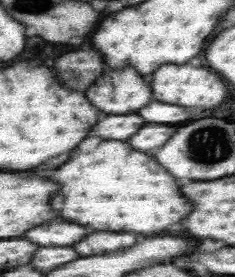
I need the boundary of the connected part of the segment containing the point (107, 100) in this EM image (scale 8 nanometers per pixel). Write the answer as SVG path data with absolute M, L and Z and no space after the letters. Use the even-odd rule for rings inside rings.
M133 66L117 69L105 68L98 80L95 80L86 92L88 92L88 96L92 96L92 104L96 104L96 108L104 108L106 114L136 113L136 110L140 110L142 106L146 106L154 100L150 84Z

